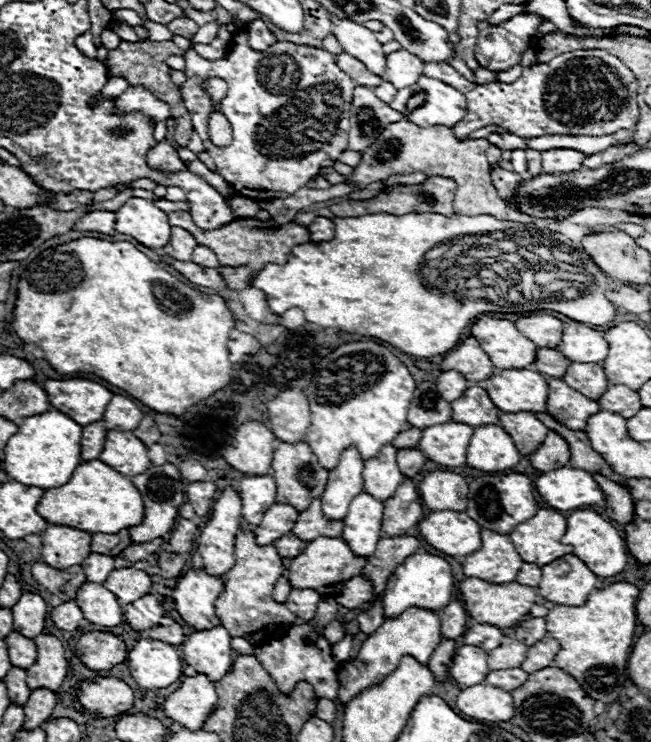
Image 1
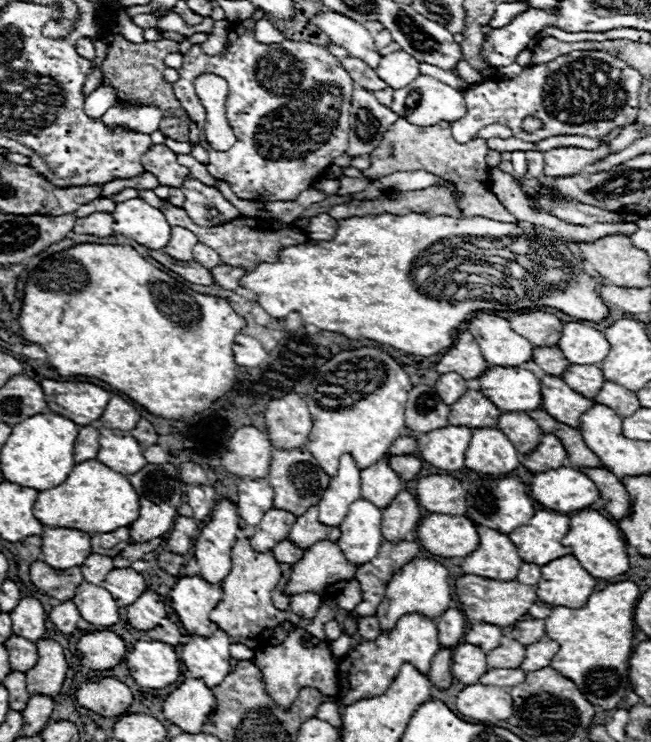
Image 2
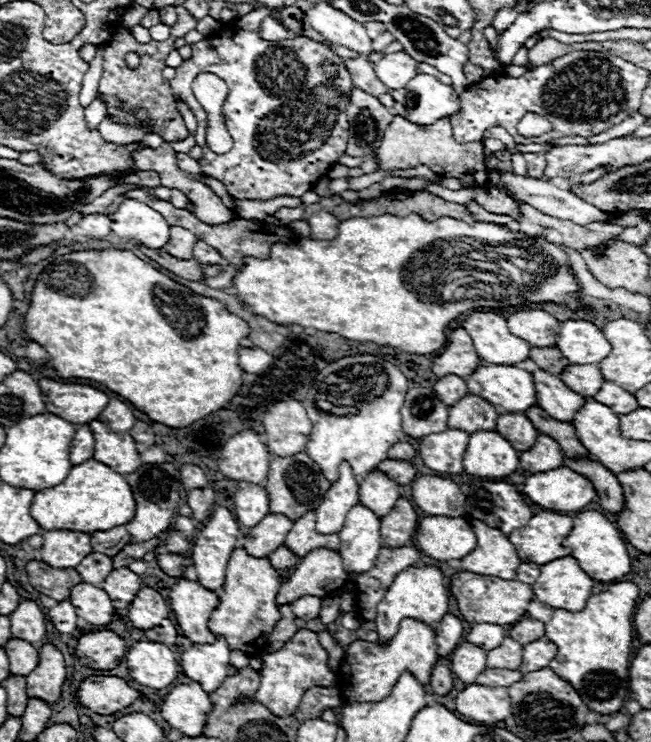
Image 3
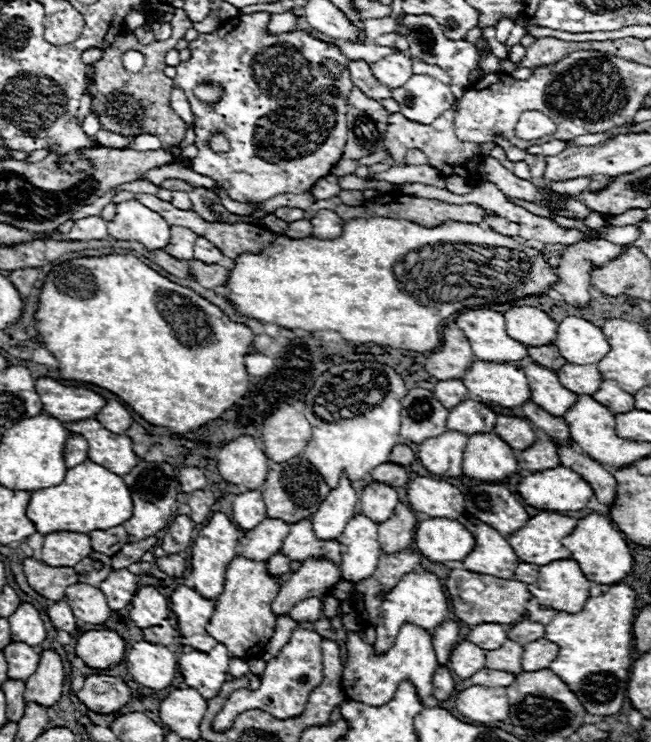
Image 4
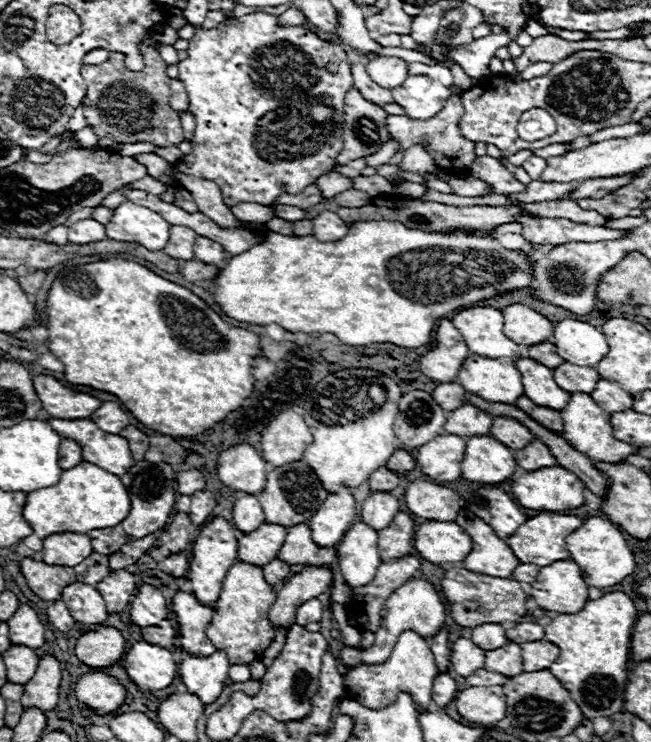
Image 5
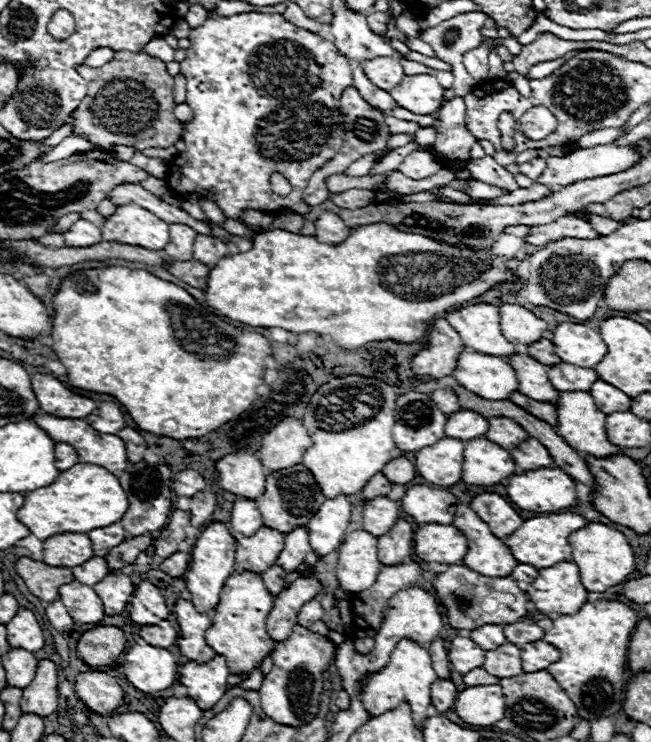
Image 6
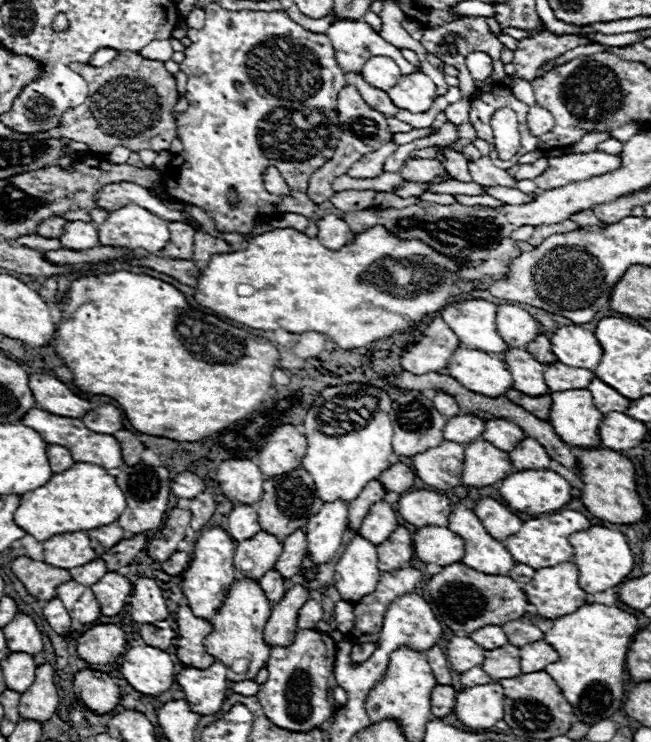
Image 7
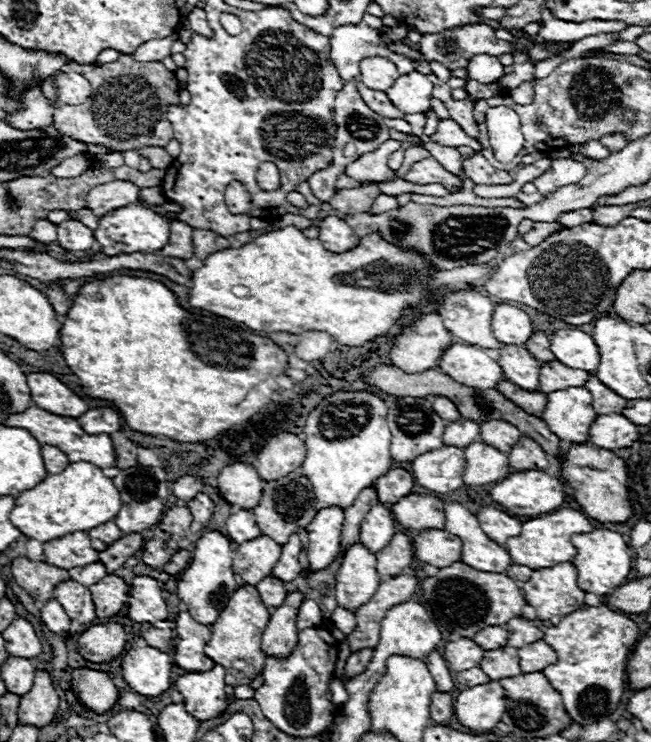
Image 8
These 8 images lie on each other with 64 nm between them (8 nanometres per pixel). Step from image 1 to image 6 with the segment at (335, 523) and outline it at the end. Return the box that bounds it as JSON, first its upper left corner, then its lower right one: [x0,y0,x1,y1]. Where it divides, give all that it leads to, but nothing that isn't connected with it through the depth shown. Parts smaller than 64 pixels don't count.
[276,528,322,572]

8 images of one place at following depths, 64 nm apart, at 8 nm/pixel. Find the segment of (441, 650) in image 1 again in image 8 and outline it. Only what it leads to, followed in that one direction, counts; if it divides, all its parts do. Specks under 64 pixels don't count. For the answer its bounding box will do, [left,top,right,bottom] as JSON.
[432,692,454,724]

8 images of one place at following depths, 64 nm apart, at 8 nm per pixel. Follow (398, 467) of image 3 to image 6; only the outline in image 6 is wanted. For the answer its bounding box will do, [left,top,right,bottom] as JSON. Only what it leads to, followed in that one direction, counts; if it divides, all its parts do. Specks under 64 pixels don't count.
[364,472,392,502]

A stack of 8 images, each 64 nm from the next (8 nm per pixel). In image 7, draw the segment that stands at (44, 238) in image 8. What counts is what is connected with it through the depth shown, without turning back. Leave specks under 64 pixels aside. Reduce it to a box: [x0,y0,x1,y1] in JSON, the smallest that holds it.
[38,218,68,238]

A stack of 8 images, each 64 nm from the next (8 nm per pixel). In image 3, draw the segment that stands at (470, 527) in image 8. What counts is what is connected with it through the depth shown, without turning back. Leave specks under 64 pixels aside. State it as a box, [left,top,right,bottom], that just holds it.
[462,520,522,580]

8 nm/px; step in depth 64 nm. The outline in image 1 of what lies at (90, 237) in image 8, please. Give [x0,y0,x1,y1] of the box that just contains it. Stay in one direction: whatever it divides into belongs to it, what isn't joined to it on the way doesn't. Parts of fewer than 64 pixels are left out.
[74,210,116,234]

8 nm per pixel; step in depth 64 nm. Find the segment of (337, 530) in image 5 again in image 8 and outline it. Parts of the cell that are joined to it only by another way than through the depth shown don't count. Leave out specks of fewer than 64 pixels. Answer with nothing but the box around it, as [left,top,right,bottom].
[306,506,344,570]

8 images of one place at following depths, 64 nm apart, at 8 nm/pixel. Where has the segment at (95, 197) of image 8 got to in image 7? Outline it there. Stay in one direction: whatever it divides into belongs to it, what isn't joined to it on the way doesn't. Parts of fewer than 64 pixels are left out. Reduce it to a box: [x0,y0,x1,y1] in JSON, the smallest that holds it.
[98,182,188,224]

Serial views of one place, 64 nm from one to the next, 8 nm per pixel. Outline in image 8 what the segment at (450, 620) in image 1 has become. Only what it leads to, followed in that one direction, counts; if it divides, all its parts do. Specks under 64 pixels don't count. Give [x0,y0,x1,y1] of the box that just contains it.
[424,650,454,692]

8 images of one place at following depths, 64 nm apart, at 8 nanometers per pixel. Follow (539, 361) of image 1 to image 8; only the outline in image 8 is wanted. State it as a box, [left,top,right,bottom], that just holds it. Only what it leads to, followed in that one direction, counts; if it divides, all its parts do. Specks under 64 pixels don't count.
[524,330,554,362]

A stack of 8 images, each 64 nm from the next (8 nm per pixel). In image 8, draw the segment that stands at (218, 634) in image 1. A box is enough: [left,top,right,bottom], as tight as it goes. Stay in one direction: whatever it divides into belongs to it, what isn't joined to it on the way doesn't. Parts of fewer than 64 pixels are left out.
[176,664,228,722]

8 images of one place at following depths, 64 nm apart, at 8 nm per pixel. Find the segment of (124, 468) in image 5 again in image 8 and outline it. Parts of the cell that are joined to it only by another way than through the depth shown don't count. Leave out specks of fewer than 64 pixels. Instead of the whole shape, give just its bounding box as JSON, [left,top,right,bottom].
[6,406,116,468]

